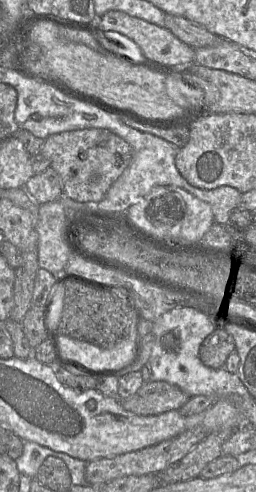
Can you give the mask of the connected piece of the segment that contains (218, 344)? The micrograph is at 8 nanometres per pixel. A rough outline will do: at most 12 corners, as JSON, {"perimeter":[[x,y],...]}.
{"perimeter":[[217,327],[202,342],[199,359],[206,367],[225,366],[234,338]]}

